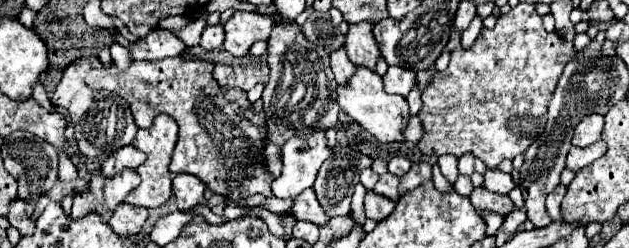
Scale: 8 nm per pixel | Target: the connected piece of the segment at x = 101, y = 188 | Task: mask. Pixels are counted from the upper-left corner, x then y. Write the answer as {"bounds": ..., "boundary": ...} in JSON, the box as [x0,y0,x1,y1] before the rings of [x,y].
{"bounds":[73,171,139,221],"boundary":[[[99,171],[91,173],[89,193],[73,195],[73,219],[85,217],[85,213],[99,213],[105,221],[113,215],[115,207],[125,201],[125,197],[139,185],[137,173],[121,173],[113,179],[101,177]]]}

